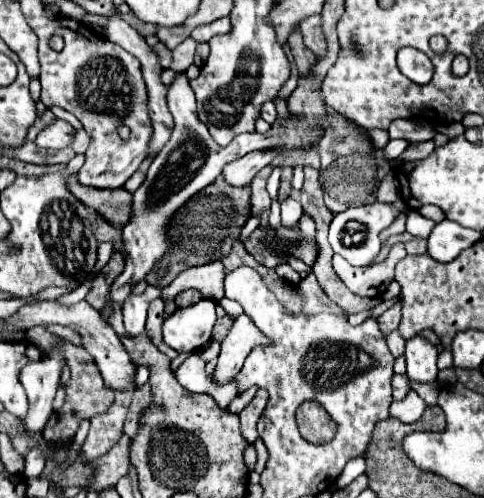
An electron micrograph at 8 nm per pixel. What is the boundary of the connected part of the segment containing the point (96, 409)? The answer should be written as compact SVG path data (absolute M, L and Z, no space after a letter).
M41 326L29 330L27 332L27 340L31 344L35 344L37 348L59 348L59 350L63 350L67 366L71 368L71 378L69 378L69 382L65 386L65 392L67 392L65 404L63 404L61 410L53 412L49 416L49 420L47 420L47 424L43 428L43 436L45 436L47 442L51 442L51 444L67 444L75 436L75 432L79 428L79 422L83 418L93 418L97 414L107 412L107 408L113 404L113 390L103 382L103 378L99 374L99 368L93 364L93 358L81 346L75 346L69 340L59 338L57 334L53 334L53 332L49 332L49 330L41 328Z

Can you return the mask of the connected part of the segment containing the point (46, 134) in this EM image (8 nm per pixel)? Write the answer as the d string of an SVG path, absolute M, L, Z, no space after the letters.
M55 120L51 126L47 126L45 130L39 132L35 144L47 150L59 150L71 144L75 136L75 128L63 120Z

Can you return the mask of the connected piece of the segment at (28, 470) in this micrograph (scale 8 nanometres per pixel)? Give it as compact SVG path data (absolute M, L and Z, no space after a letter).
M33 448L31 454L25 456L25 476L27 478L37 478L45 468L45 460L37 448Z

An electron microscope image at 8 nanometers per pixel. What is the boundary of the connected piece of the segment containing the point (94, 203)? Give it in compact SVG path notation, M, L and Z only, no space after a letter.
M71 176L69 190L87 208L93 208L95 212L99 212L115 228L123 228L131 218L129 210L133 204L133 194L127 192L125 188L117 188L115 192L97 190L97 188L81 188L81 184L77 184L77 176Z

